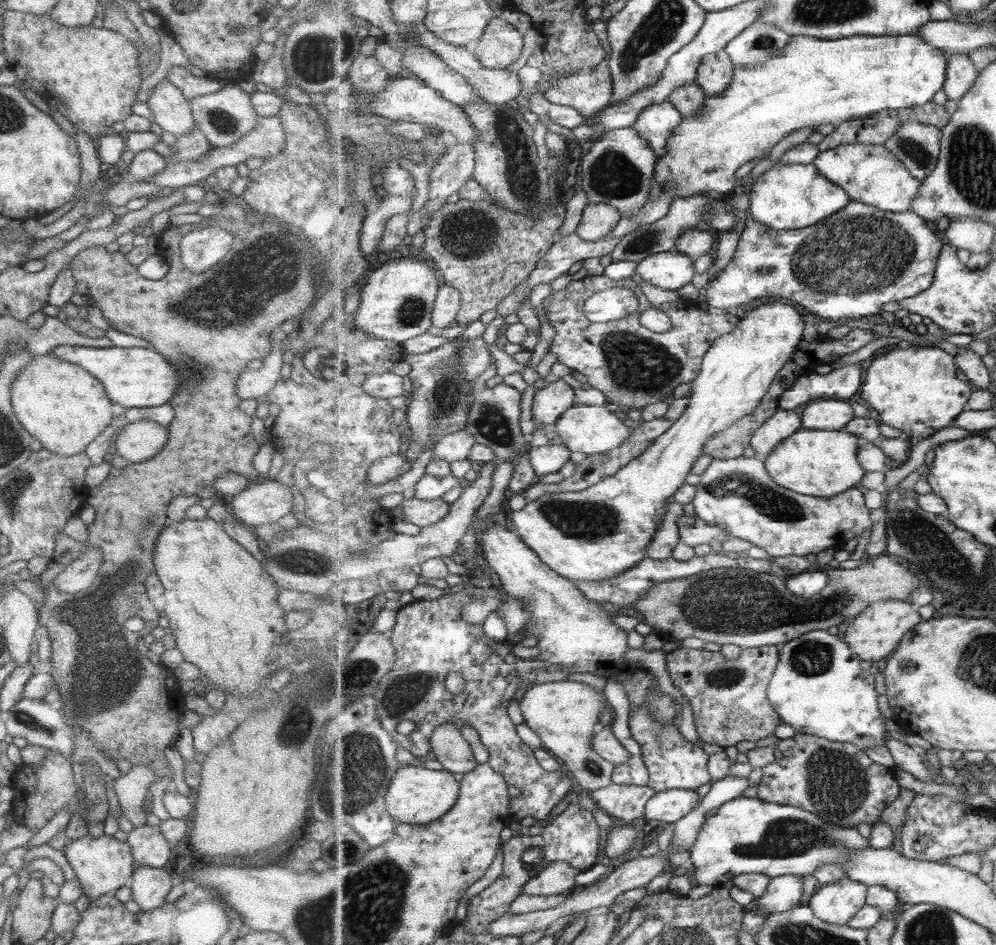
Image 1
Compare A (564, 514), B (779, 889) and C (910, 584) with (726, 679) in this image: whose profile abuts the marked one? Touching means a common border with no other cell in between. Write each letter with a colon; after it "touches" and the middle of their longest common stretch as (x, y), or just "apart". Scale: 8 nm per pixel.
A: apart
B: apart
C: touches (762, 645)

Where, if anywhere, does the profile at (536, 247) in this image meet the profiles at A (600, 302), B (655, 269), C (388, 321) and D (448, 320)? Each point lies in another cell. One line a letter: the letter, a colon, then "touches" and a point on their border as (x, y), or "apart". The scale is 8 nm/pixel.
A: apart
B: apart
C: touches (436, 269)
D: touches (461, 298)

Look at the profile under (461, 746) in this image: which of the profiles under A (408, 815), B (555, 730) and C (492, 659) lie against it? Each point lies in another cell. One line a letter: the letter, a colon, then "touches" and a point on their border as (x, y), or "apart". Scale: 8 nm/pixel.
A: touches (451, 772)
B: apart
C: touches (438, 727)

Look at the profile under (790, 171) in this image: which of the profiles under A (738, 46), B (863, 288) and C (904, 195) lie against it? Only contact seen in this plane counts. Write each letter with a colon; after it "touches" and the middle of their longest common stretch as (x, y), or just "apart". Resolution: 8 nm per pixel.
A: apart
B: touches (799, 228)
C: touches (832, 181)

